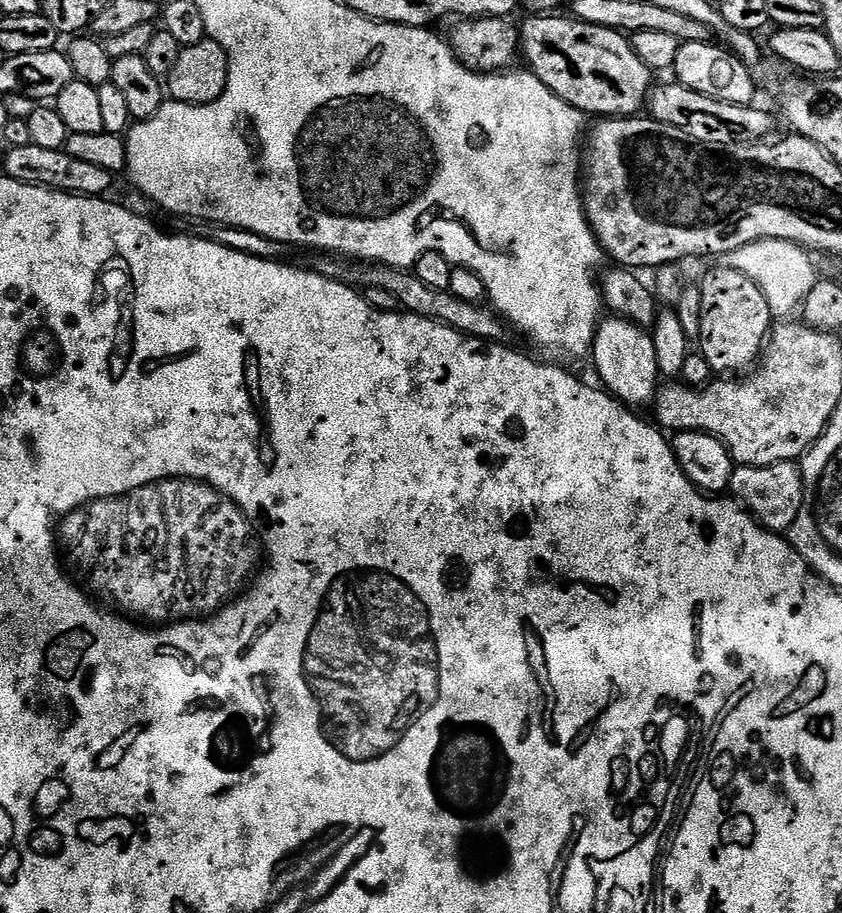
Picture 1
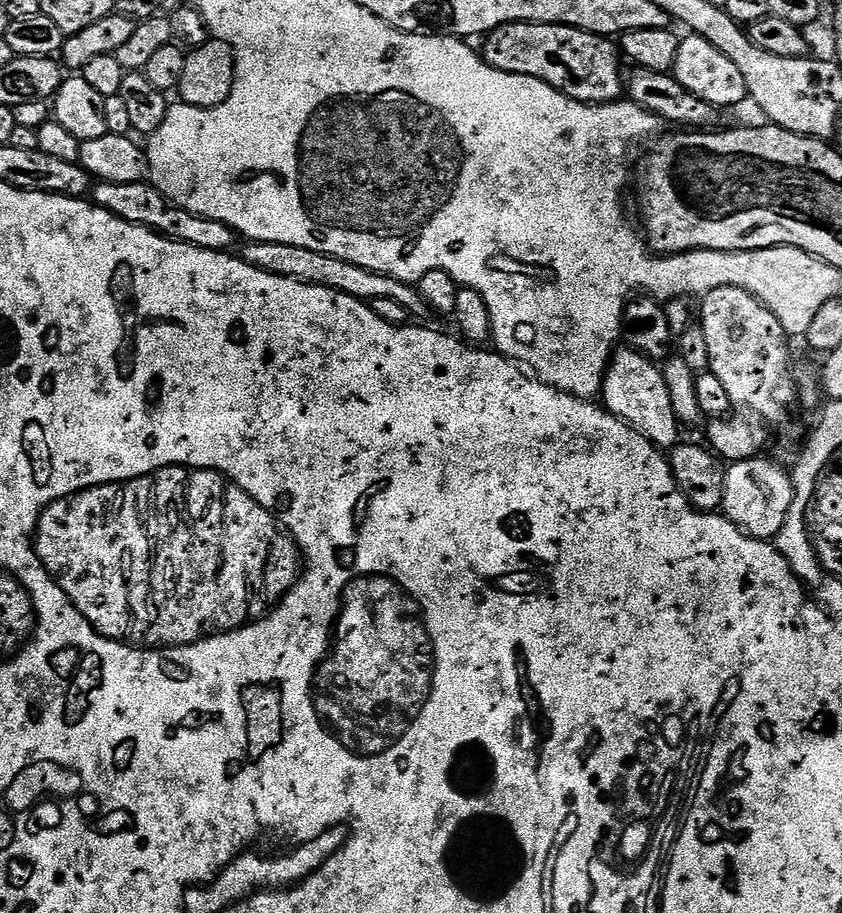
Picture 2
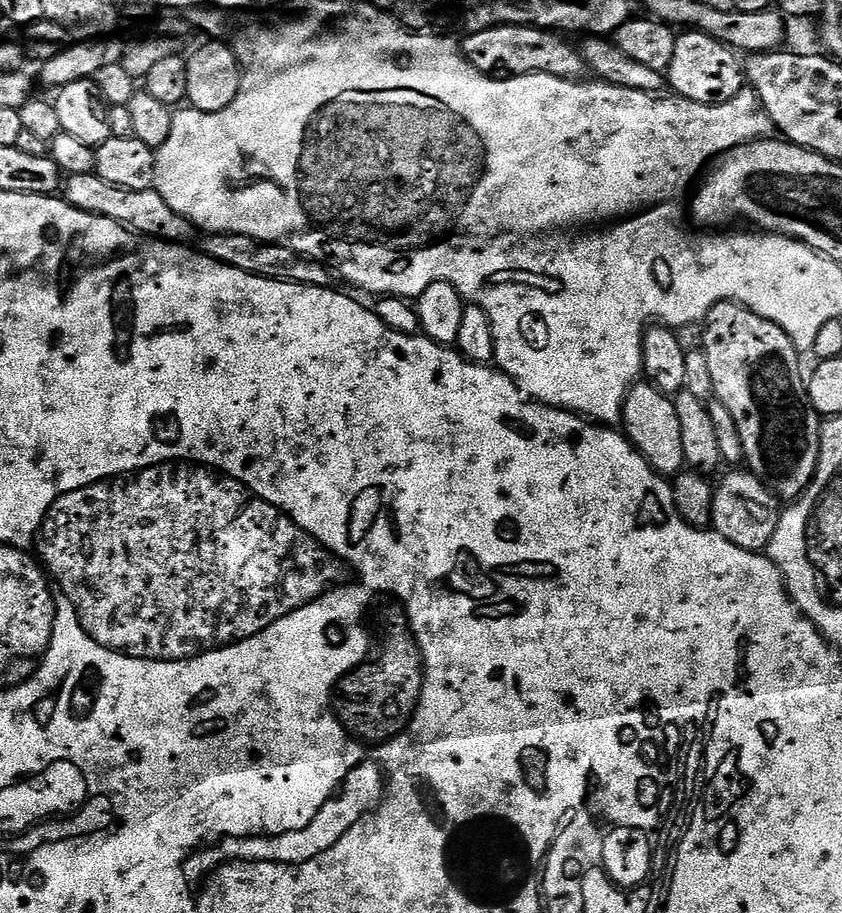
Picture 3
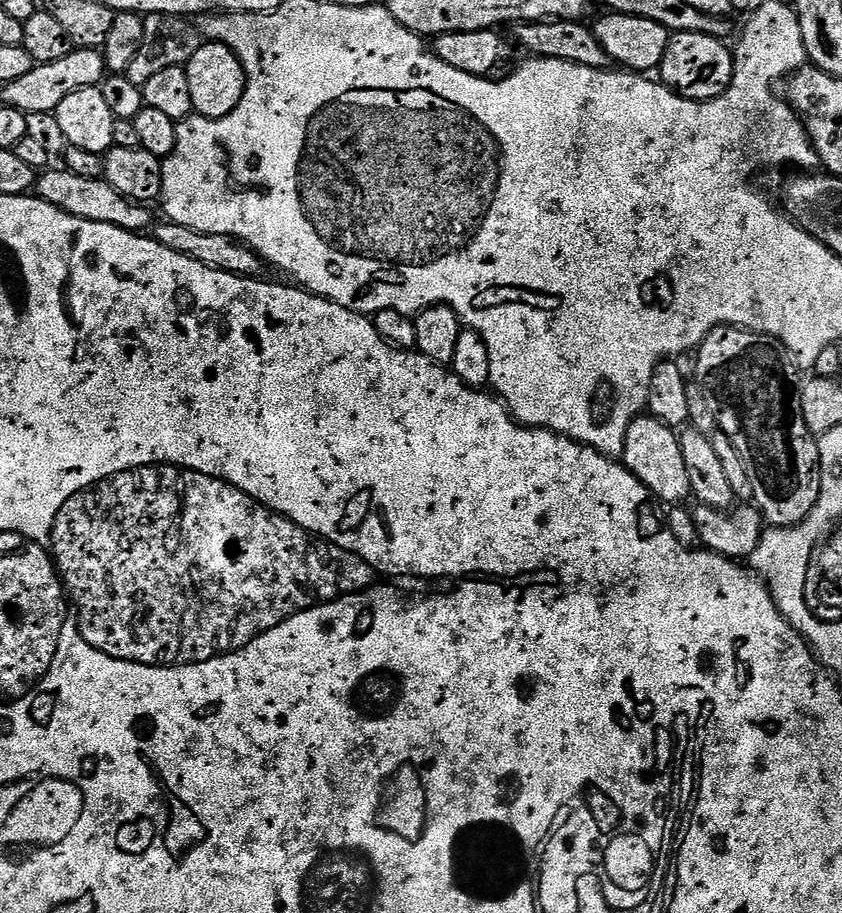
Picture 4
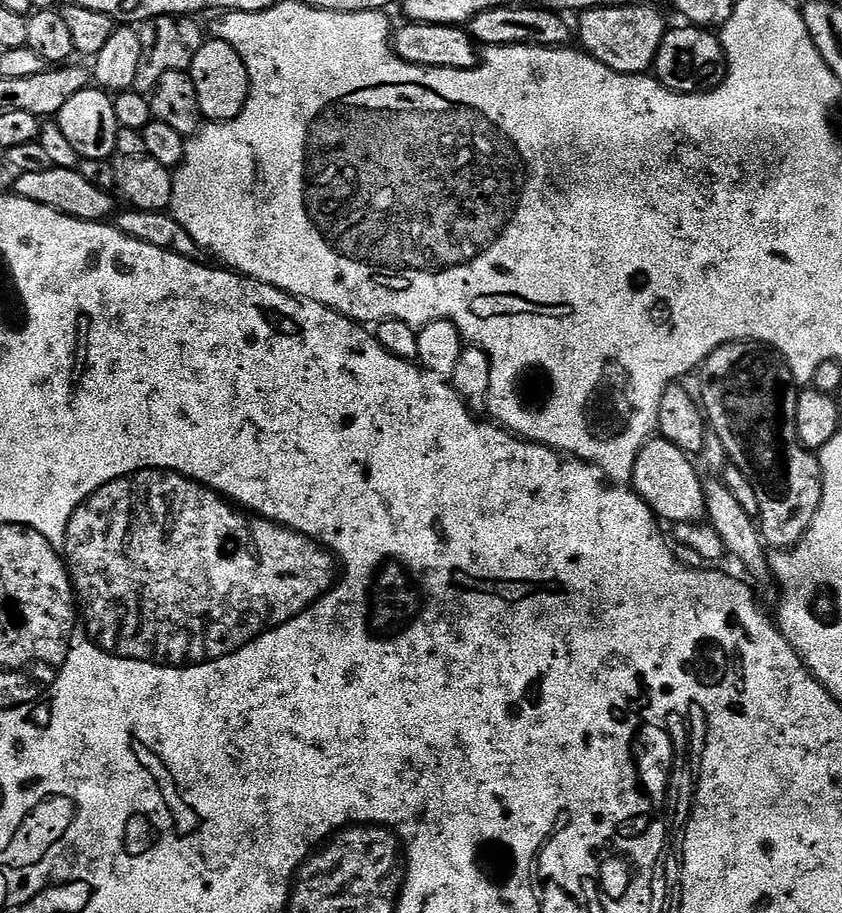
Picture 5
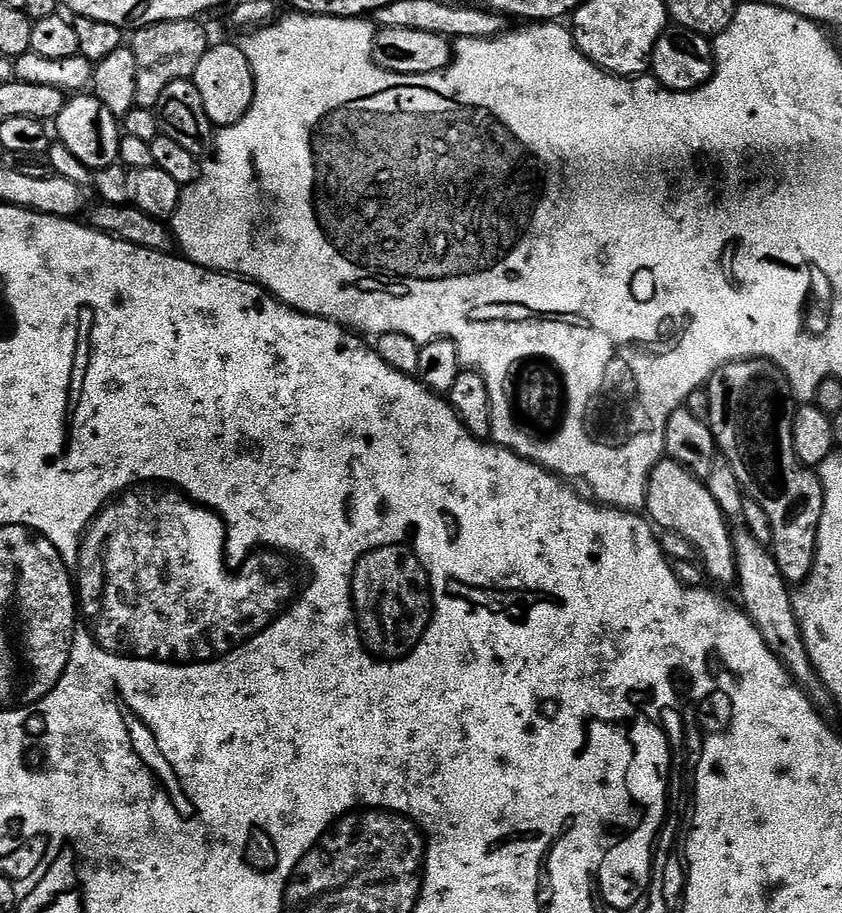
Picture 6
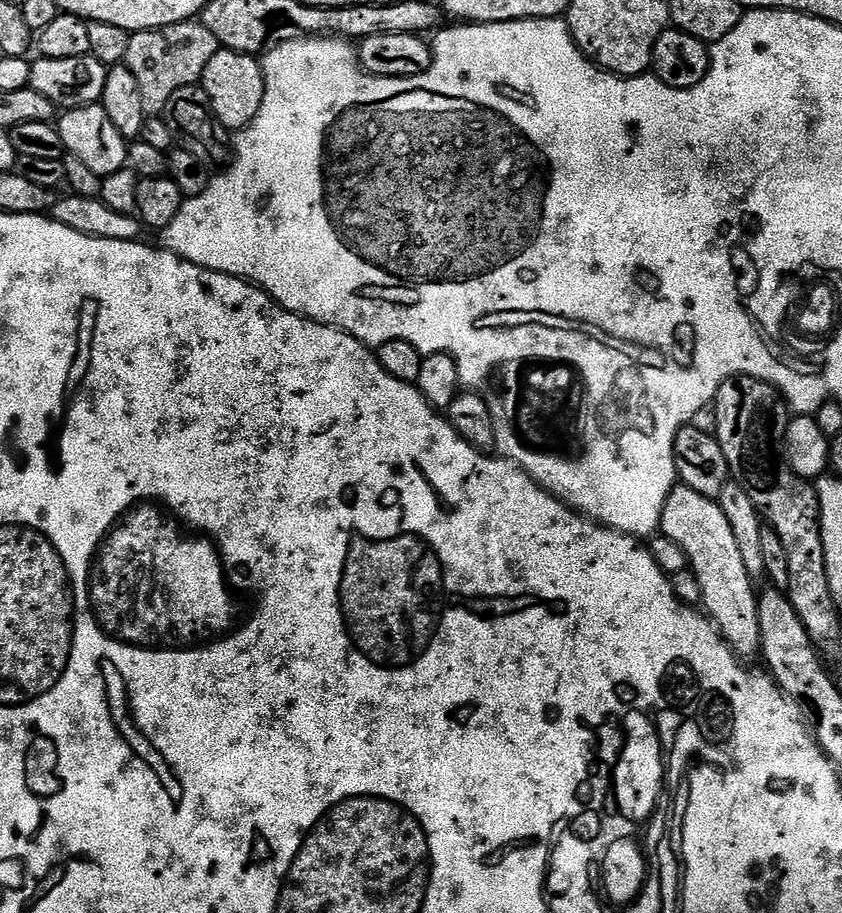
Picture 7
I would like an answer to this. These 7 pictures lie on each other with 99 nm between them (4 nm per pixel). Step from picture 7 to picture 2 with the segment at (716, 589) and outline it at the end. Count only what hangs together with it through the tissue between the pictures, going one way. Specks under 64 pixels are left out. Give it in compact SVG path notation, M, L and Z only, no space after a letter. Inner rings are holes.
M624 346L613 352L608 369L604 372L602 404L610 414L641 432L655 448L671 450L681 439L682 425L674 414L661 365L633 348Z

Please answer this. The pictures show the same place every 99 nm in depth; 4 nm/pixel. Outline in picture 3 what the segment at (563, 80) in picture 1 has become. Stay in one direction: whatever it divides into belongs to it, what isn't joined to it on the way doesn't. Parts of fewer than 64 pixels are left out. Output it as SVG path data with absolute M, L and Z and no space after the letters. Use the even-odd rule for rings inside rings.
M498 24L495 28L467 33L462 40L462 51L465 58L485 74L525 76L541 72L563 80L580 80L586 72L584 59L564 40L567 39L563 35L547 28L534 28L530 24Z

